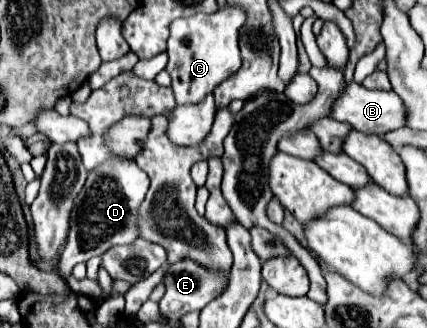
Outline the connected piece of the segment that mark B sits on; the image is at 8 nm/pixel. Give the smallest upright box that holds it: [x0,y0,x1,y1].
[329,82,405,136]

